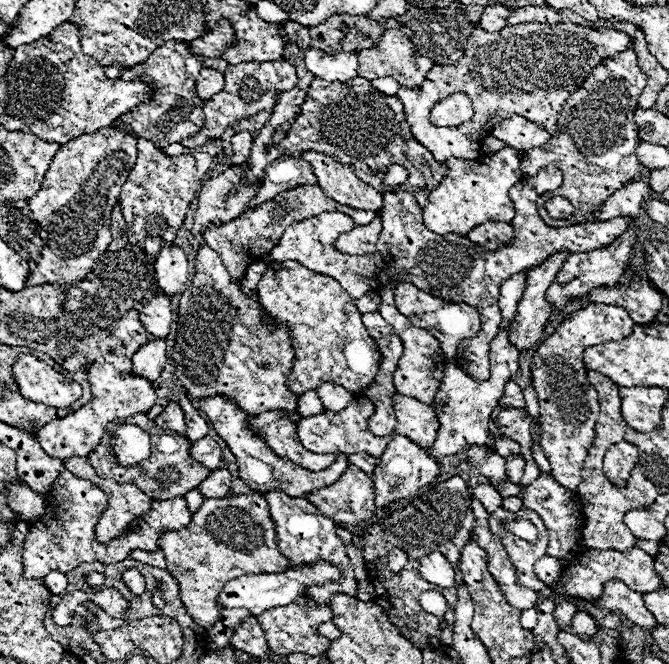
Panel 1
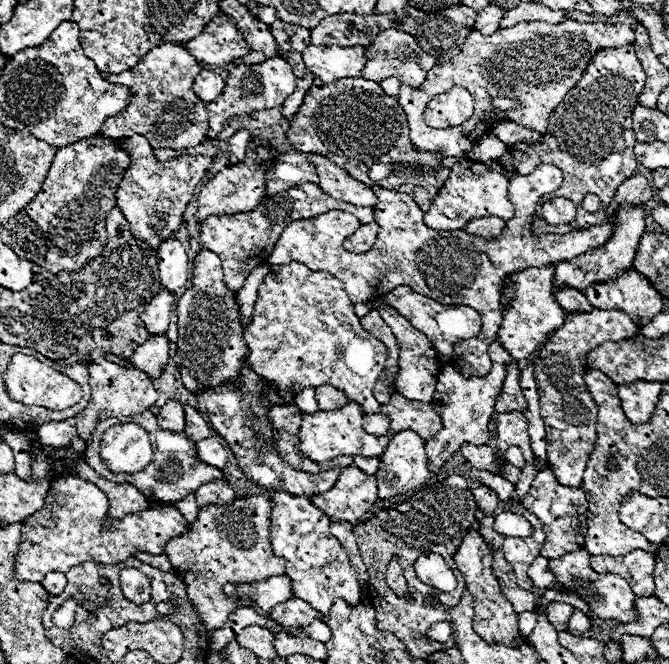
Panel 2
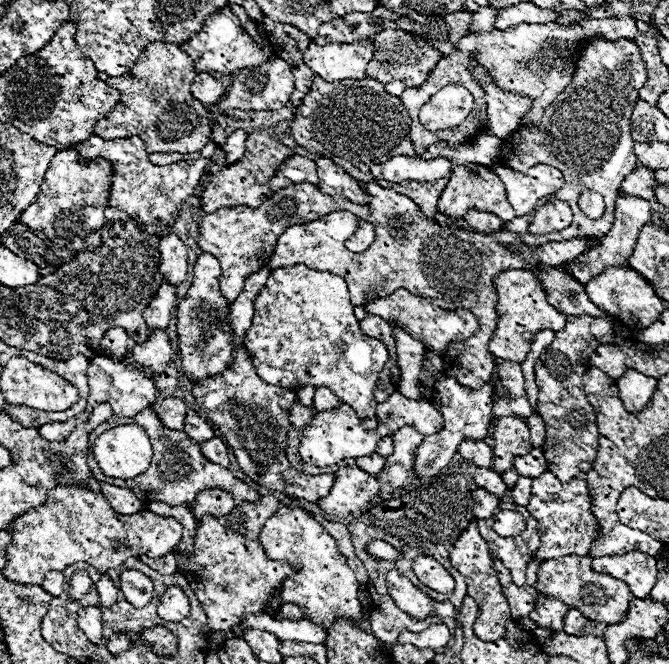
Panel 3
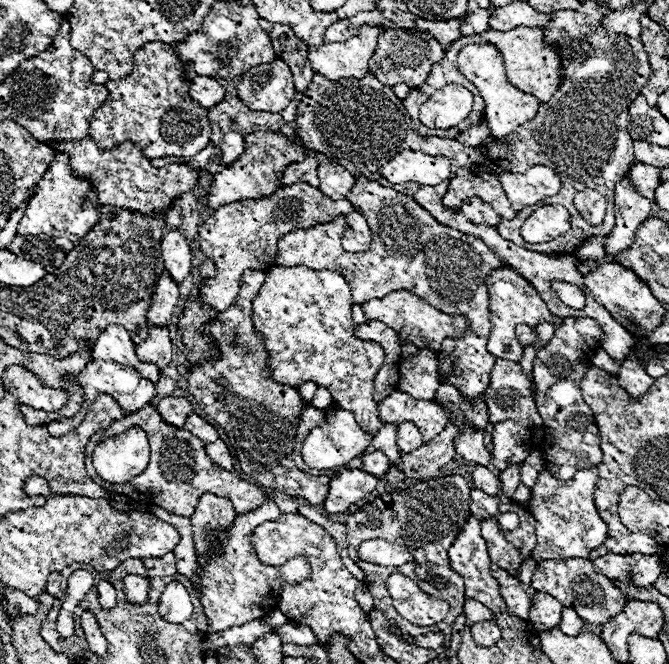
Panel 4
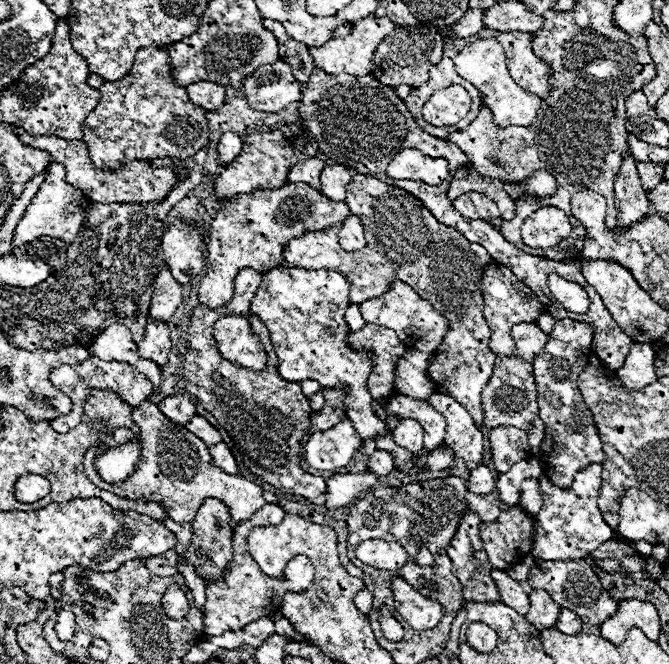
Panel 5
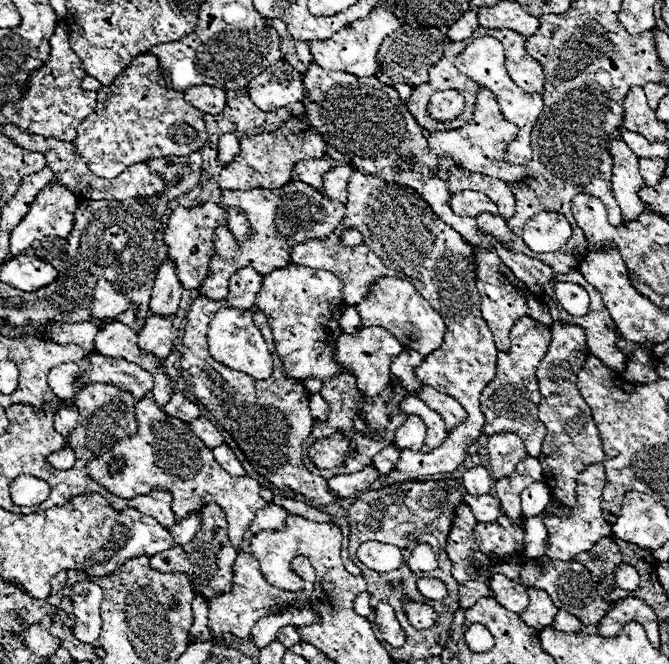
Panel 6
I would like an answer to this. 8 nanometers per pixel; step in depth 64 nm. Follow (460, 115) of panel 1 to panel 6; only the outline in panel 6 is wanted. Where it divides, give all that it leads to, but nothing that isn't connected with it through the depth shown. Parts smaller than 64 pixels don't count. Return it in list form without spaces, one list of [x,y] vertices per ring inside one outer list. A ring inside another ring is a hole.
[[[444,90],[444,92],[436,92],[430,98],[428,114],[438,122],[450,122],[464,112],[464,106],[466,100],[460,90]]]

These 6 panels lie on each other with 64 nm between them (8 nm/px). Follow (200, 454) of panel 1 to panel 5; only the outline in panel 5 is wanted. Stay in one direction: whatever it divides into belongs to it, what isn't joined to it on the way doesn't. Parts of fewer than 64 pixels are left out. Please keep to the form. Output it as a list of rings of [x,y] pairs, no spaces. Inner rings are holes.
[[[224,442],[220,444],[214,444],[208,448],[210,454],[212,454],[212,460],[214,464],[218,464],[218,468],[222,468],[224,472],[230,472],[230,474],[238,474],[238,464],[232,456],[232,452],[228,450],[228,446]]]

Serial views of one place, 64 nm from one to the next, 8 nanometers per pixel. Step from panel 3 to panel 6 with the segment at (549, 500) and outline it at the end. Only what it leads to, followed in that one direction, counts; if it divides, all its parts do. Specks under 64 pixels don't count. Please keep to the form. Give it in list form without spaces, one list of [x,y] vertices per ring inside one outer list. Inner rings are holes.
[[[590,464],[580,476],[578,476],[578,490],[576,490],[576,504],[570,510],[570,514],[562,514],[556,512],[556,498],[554,494],[550,494],[550,504],[546,506],[546,512],[542,514],[542,520],[546,520],[546,530],[548,530],[548,548],[546,548],[546,556],[550,560],[562,560],[562,562],[570,562],[574,560],[574,556],[578,552],[588,552],[598,540],[606,538],[612,534],[610,524],[604,520],[602,516],[602,508],[600,508],[600,500],[602,500],[602,490],[606,484],[606,476],[604,476],[604,466],[598,464]]]

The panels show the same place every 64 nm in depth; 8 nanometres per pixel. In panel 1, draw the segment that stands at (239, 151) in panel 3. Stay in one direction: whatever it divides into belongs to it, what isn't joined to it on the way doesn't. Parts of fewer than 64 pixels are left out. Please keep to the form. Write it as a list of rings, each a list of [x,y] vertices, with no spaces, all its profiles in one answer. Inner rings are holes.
[[[240,132],[232,140],[232,162],[234,164],[244,164],[250,158],[250,148],[252,148],[252,134],[250,132]]]

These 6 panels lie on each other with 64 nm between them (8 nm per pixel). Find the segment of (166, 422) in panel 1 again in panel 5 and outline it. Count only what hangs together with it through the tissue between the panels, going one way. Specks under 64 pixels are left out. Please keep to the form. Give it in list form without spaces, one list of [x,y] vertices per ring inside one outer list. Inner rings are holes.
[[[166,396],[158,408],[162,408],[162,414],[170,416],[170,420],[178,420],[178,424],[188,424],[196,414],[196,406],[186,396]]]

